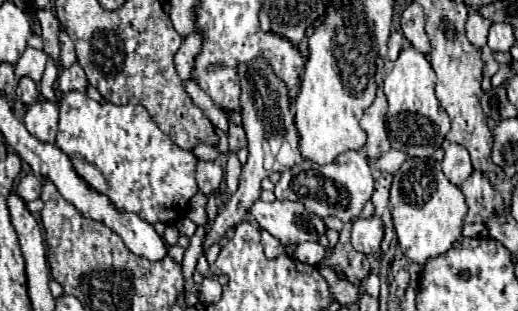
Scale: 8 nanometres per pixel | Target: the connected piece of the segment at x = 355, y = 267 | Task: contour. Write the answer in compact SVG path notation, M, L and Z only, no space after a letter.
M344 224L342 232L340 232L340 240L334 246L334 254L330 258L322 260L324 266L332 268L332 270L340 270L346 274L346 278L354 284L360 284L362 278L366 278L370 274L370 262L364 254L360 254L358 250L354 250L354 246L350 244L350 224Z

